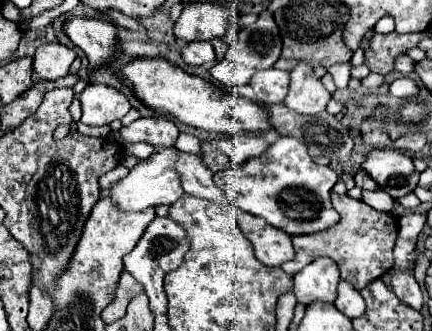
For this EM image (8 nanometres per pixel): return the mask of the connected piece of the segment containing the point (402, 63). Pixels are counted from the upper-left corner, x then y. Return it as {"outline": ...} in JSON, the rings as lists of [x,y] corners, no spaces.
{"outline":[[[403,54],[403,56],[397,58],[397,62],[395,62],[395,70],[401,72],[401,74],[411,74],[411,72],[415,72],[415,62],[413,62],[407,54]]]}

